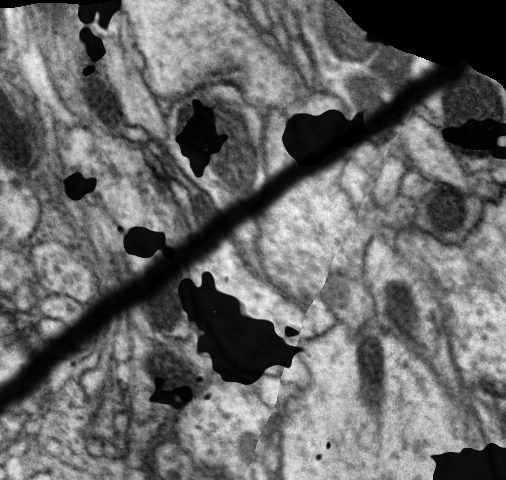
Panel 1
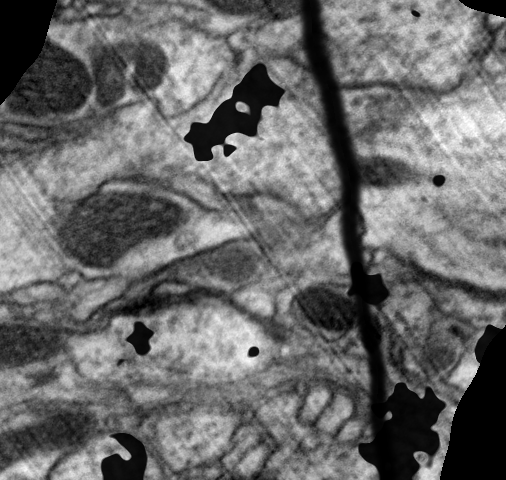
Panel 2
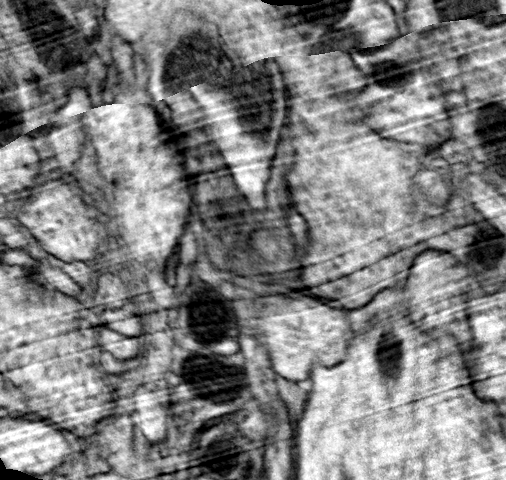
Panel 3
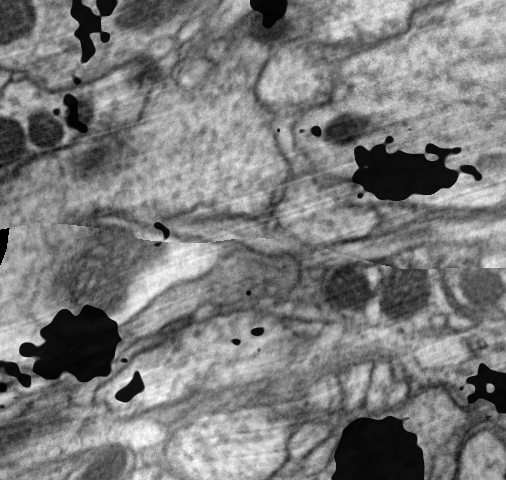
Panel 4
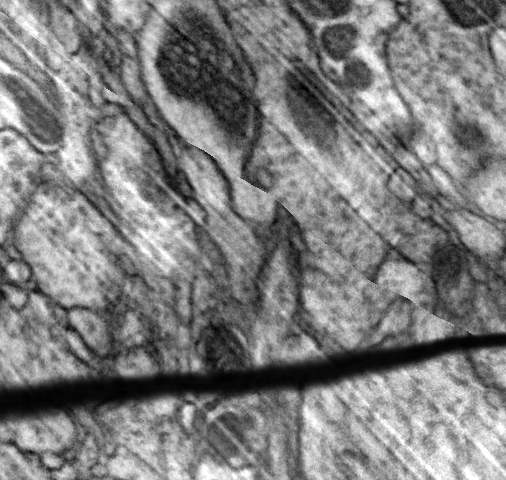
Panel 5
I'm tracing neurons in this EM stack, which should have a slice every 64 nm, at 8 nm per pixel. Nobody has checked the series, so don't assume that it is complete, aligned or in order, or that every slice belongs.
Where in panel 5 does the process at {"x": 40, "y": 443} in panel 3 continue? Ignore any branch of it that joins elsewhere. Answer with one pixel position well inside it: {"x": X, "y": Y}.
{"x": 35, "y": 427}

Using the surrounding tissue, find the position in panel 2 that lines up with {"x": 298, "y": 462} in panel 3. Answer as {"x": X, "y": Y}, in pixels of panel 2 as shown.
{"x": 467, "y": 283}

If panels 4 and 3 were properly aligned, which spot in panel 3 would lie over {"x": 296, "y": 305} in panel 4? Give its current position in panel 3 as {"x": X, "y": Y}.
{"x": 191, "y": 260}

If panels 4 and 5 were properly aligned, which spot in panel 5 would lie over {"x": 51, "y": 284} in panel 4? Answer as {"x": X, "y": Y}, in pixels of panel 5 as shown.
{"x": 192, "y": 16}

